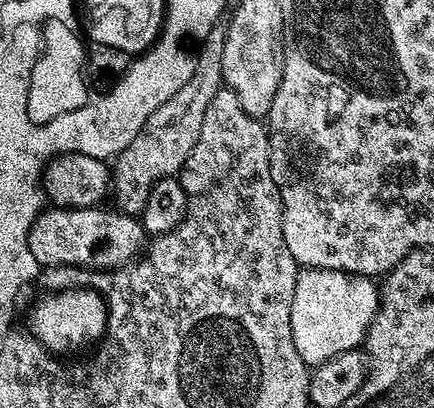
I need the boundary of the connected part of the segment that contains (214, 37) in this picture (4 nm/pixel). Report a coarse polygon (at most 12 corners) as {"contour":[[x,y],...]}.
{"contour":[[226,23],[198,45],[189,82],[114,157],[109,196],[138,217],[178,177],[224,87]]}

